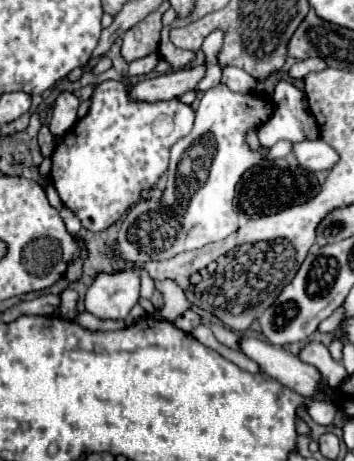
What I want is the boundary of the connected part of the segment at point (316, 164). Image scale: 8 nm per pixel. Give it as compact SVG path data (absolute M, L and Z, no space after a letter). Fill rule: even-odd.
M322 139L292 143L292 155L308 171L326 171L332 169L332 163L336 163L336 151L332 151L332 147L328 147Z

